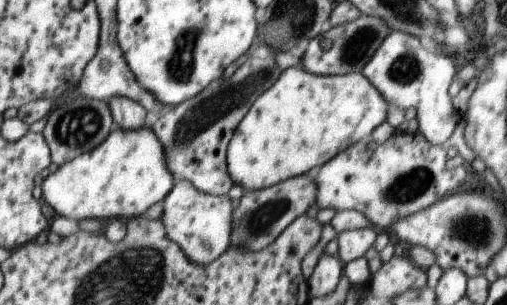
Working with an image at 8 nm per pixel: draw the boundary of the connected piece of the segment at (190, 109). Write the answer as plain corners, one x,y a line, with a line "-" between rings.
270,54
265,58
250,56
226,80
216,80
199,95
173,108
151,126
166,148
166,157
175,180
191,181
201,192
223,196
235,184
228,169
228,146
257,99
268,91
282,75

